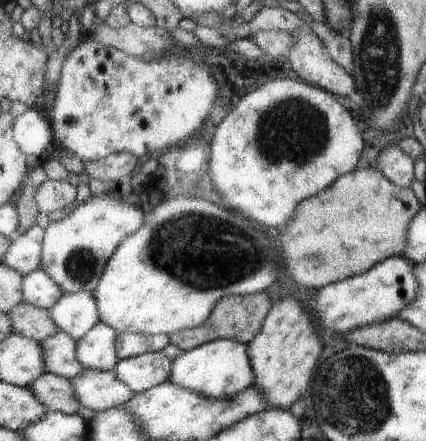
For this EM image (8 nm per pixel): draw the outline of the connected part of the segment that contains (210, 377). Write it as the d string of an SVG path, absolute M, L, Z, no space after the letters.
M218 339L183 351L174 358L170 366L169 382L182 384L182 388L190 388L192 392L200 392L202 396L221 399L241 395L246 388L252 386L256 378L249 344L243 344L238 340Z

